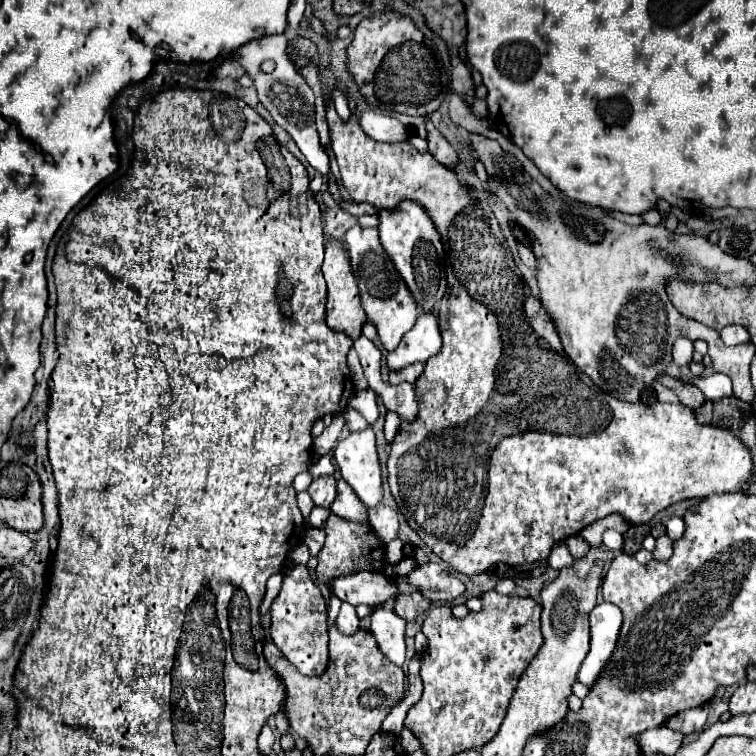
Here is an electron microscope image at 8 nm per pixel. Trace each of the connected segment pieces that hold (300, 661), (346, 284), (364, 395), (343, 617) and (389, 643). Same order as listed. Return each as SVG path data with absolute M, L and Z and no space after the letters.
M294 566L284 578L282 590L274 600L270 636L288 662L304 676L322 674L328 664L328 630L326 630L326 602L314 584L306 566Z
M340 240L326 242L326 258L322 264L322 274L328 284L328 302L326 302L326 324L336 332L344 332L348 338L356 340L362 334L362 326L366 322L366 314L360 306L360 292L356 286L356 278L348 266L348 256L344 254L344 244Z
M372 388L354 392L350 398L350 406L356 408L366 418L368 424L376 422L376 418L378 418L377 395Z
M342 604L340 614L336 618L336 628L344 636L352 636L358 630L358 616L356 616L356 608L354 606Z
M386 600L372 612L372 628L370 632L376 638L378 650L394 664L402 666L406 658L406 644L404 644L404 628L406 622L392 612L394 602Z

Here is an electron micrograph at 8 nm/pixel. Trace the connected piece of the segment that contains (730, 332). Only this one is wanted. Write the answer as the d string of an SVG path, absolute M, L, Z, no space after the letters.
M726 326L722 332L722 342L726 346L738 346L738 344L746 344L748 342L748 332L742 328L742 326Z

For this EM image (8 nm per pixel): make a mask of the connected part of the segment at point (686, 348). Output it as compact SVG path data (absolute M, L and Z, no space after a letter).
M678 338L674 342L674 350L672 350L672 356L674 356L674 364L678 364L680 368L688 366L692 362L692 342L688 338Z

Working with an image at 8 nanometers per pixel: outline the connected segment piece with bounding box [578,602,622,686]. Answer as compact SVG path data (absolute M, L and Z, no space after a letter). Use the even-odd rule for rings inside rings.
M600 602L590 612L590 650L578 670L578 680L582 684L590 686L602 672L604 662L608 662L616 646L620 626L622 626L622 614L620 608L614 604ZM602 612L606 612L606 616Z

